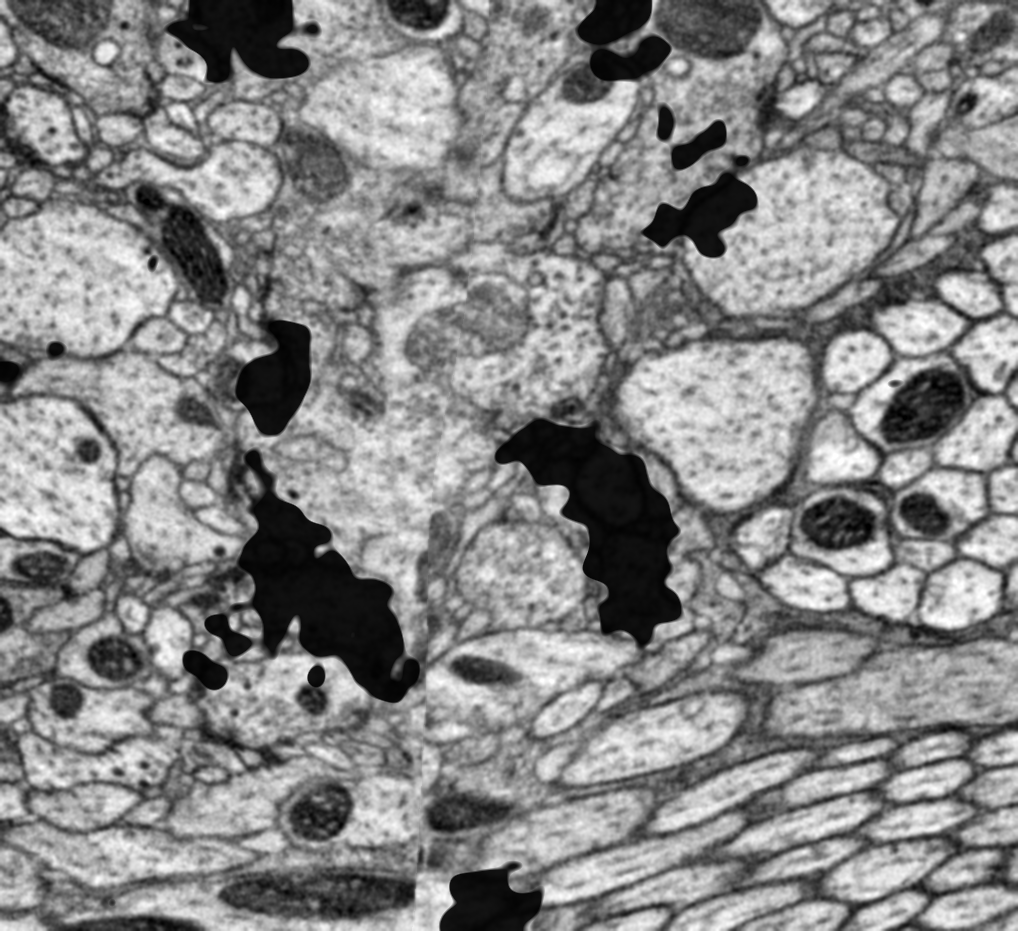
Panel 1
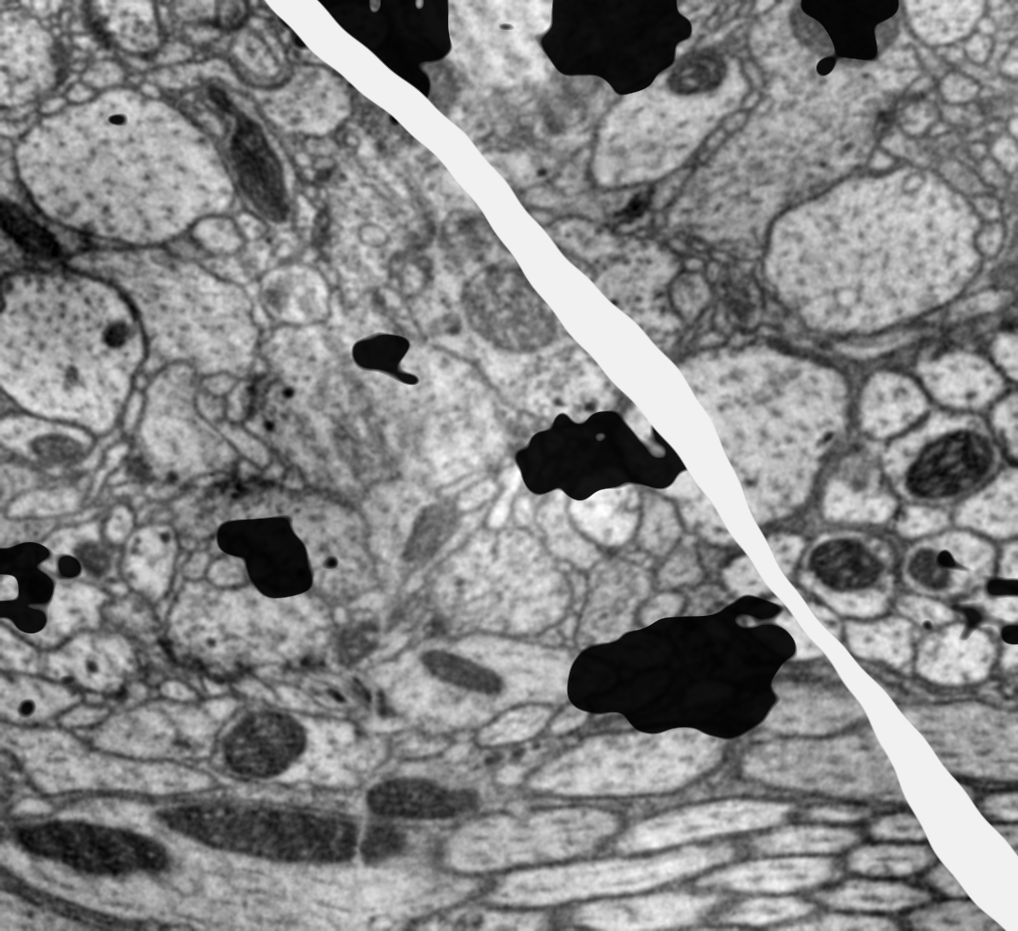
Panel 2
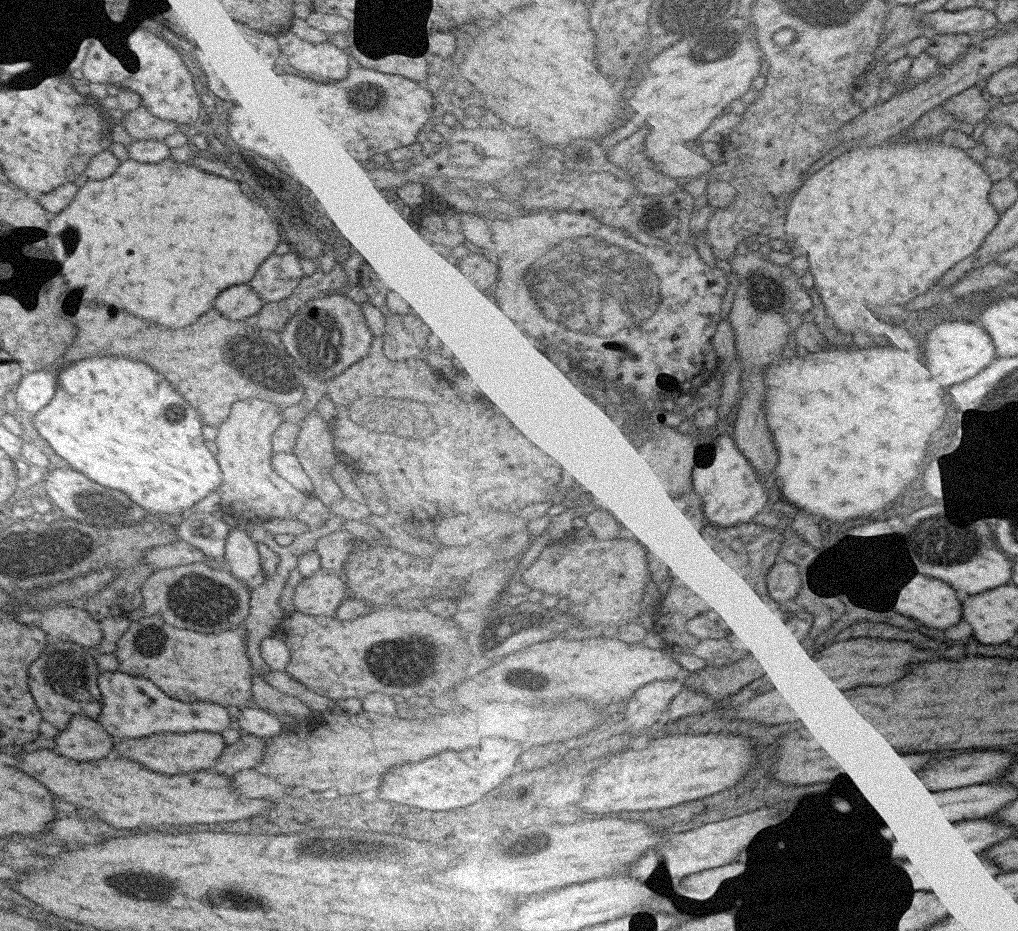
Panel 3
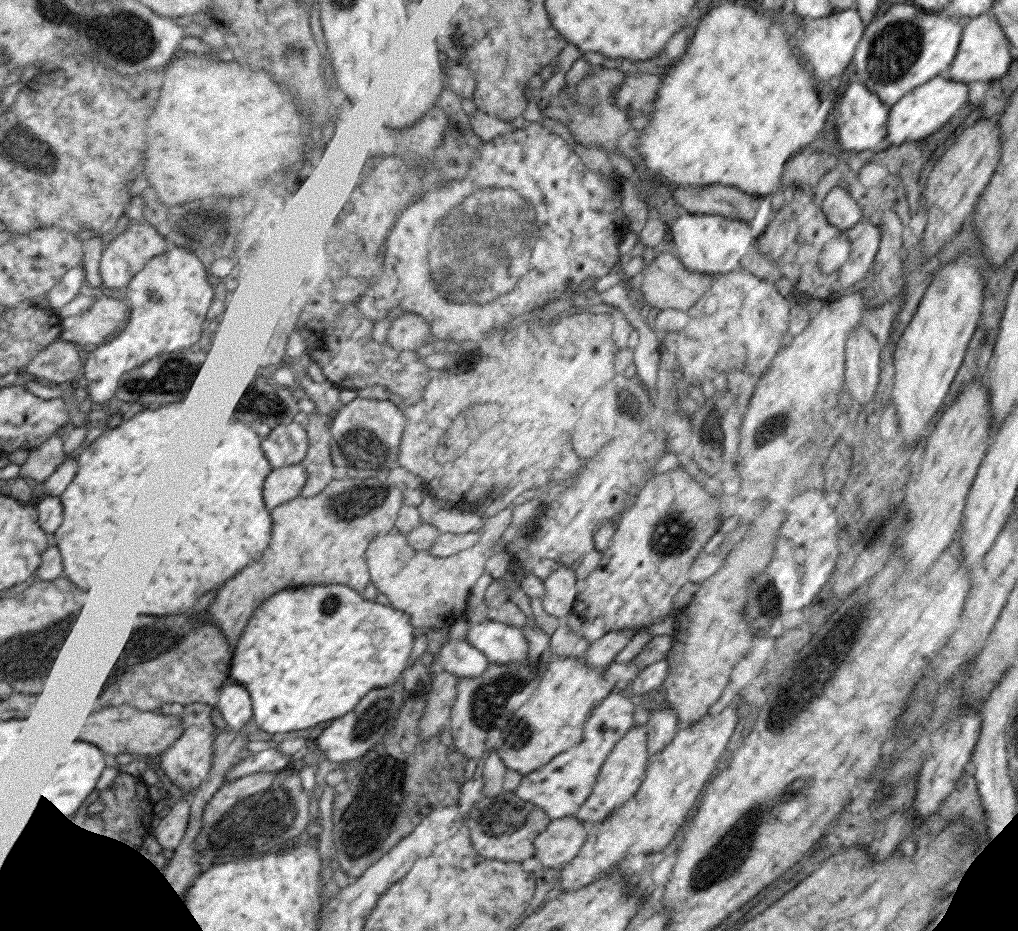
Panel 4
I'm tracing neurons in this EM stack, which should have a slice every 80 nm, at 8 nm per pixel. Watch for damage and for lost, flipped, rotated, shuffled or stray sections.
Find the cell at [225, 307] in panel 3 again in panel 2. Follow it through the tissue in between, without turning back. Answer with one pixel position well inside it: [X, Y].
[216, 234]

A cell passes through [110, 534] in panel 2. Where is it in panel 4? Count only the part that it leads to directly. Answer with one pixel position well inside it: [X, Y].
[457, 658]

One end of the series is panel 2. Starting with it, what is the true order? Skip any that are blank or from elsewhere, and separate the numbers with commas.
2, 1, 4, 3

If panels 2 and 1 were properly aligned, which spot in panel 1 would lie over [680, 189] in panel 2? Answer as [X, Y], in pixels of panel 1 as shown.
[587, 201]

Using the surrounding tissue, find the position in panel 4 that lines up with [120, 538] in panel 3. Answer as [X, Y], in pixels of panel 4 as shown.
[403, 731]

